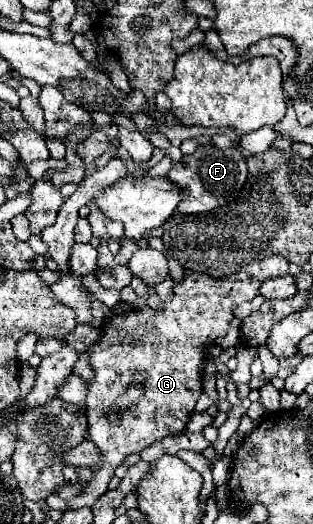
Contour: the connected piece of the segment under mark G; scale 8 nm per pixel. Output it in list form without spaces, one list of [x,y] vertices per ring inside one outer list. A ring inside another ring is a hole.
[[[266,256],[256,264],[248,264],[246,268],[224,276],[224,278],[212,278],[208,274],[198,274],[198,272],[188,272],[182,282],[174,284],[174,296],[170,302],[164,302],[164,310],[154,312],[152,308],[144,306],[142,310],[134,310],[126,316],[114,316],[108,318],[102,324],[102,338],[88,348],[90,364],[94,366],[96,378],[88,384],[88,402],[86,402],[86,416],[88,416],[88,440],[96,444],[96,448],[102,454],[102,462],[94,470],[92,480],[82,488],[82,492],[68,502],[68,508],[82,508],[82,506],[92,506],[106,490],[108,482],[114,476],[114,470],[122,464],[122,460],[132,454],[132,452],[142,452],[146,446],[166,438],[166,436],[176,436],[182,434],[190,416],[194,414],[194,406],[202,394],[202,362],[204,362],[204,344],[220,338],[226,334],[228,324],[232,320],[232,308],[236,304],[242,304],[246,300],[252,300],[258,296],[258,290],[264,280],[284,276],[288,272],[288,260],[282,256]],[[136,368],[144,368],[146,372],[146,388],[144,396],[138,402],[138,406],[132,406],[130,410],[120,414],[120,424],[110,426],[106,414],[114,410],[114,400],[124,394],[126,386],[132,382],[132,376]]]

